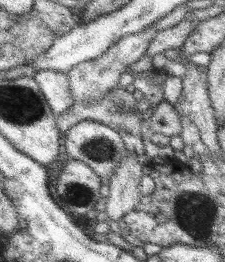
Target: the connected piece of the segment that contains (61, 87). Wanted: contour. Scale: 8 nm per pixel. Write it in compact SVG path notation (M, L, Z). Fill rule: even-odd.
M41 70L36 73L35 78L57 116L69 112L76 105L69 73Z

